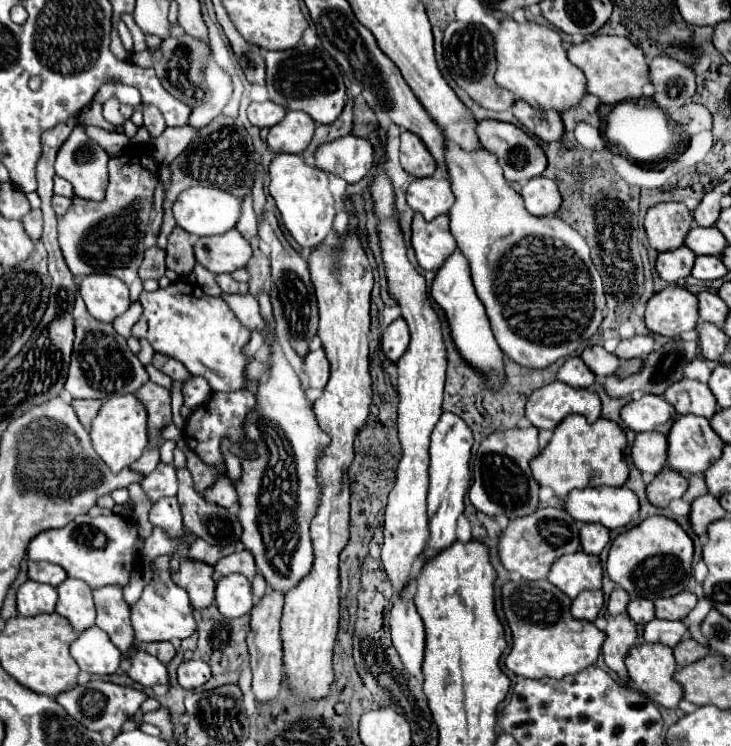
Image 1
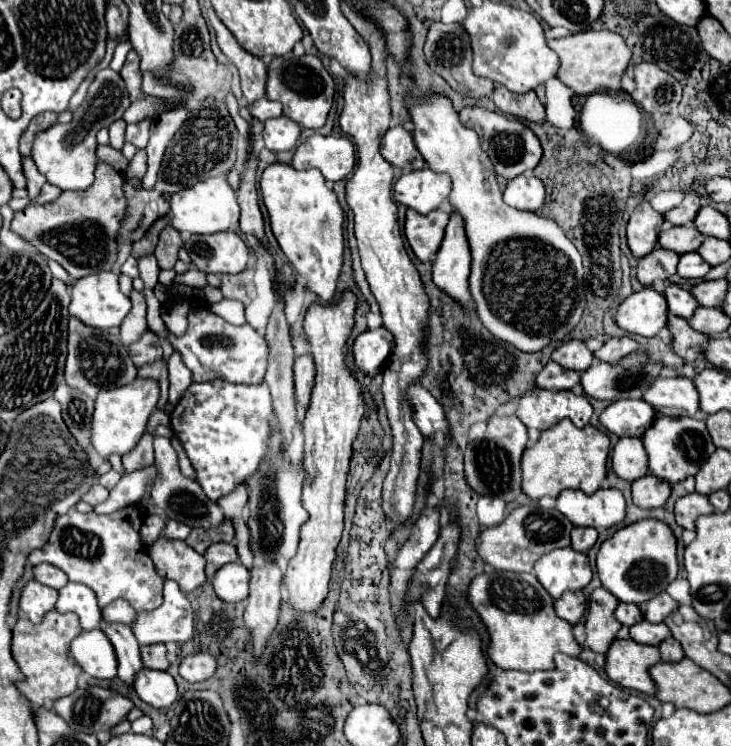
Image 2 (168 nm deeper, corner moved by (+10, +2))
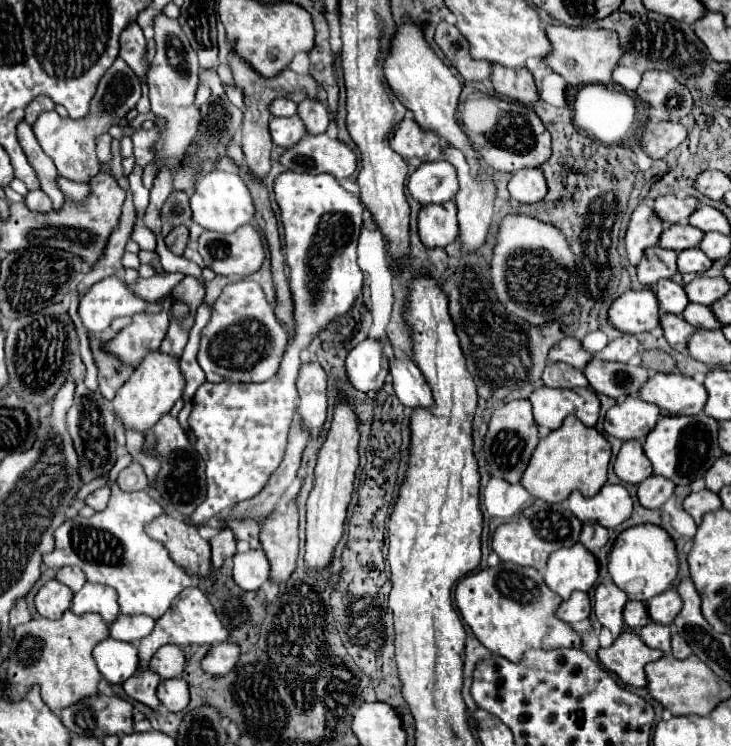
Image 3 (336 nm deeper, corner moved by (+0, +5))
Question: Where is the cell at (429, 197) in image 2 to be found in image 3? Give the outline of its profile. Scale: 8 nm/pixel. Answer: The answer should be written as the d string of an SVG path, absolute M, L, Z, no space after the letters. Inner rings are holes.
M425 162L407 182L409 194L421 204L443 204L457 192L457 172L449 162Z

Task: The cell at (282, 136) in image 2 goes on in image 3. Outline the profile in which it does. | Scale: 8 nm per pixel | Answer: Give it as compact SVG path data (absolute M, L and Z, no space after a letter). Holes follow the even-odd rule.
M299 116L271 118L269 120L269 130L271 130L273 142L277 146L283 146L283 148L295 146L307 134L307 130L303 128L303 122L301 122Z

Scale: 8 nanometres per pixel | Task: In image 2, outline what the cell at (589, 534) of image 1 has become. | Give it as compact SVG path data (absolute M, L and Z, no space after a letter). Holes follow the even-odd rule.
M575 527L571 531L571 547L575 551L581 551L581 553L587 553L597 541L597 529L585 529L585 527Z

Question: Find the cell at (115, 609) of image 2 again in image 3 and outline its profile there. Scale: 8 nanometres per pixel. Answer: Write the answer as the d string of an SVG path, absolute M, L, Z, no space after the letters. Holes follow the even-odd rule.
M119 614L117 620L109 628L109 636L115 640L125 640L125 642L137 642L151 634L155 626L155 620L151 616L123 616Z

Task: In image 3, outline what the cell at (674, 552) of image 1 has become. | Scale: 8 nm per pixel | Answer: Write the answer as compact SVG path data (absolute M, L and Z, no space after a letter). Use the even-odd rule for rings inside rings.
M639 524L623 530L609 552L609 574L627 598L653 598L665 592L679 574L675 540L657 524Z

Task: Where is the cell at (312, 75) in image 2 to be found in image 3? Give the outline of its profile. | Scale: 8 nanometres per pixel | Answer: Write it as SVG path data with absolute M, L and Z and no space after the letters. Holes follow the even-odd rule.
M315 98L301 100L297 114L303 120L307 132L311 134L323 134L329 126L329 110L323 100L315 100Z

